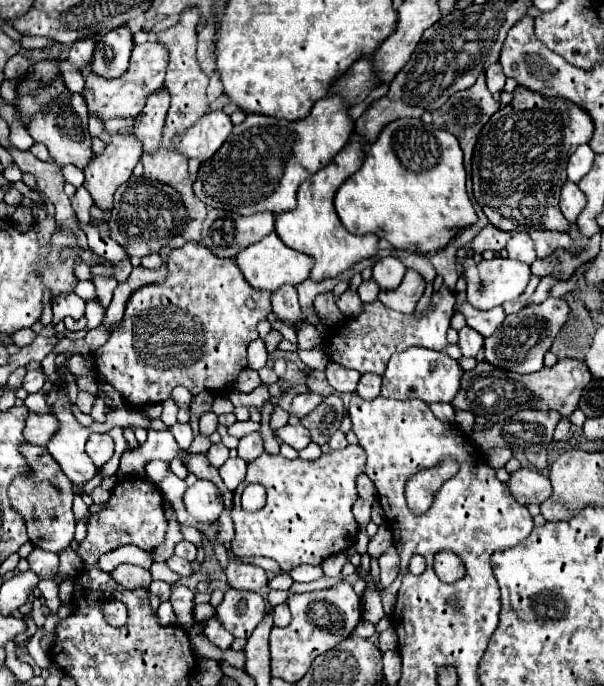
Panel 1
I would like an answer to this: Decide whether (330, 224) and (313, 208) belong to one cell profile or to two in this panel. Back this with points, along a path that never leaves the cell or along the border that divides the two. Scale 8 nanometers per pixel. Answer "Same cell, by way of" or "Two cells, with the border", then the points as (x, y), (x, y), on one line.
Same cell, by way of (314, 224)

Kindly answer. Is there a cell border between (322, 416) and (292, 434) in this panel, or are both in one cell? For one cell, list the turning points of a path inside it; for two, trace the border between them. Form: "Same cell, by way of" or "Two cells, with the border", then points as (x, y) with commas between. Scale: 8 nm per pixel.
Two cells, with the border (300, 421), (301, 425), (304, 425), (309, 430), (312, 442)

